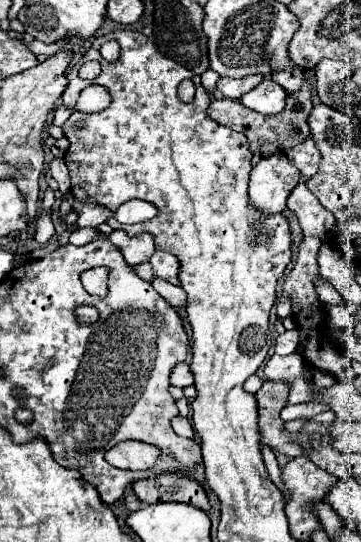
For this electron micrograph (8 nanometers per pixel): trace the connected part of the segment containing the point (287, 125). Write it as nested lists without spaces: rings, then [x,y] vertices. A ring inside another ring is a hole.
[[[306,72],[304,74],[306,80],[302,84],[302,90],[296,92],[296,94],[288,94],[288,100],[286,100],[286,108],[276,114],[276,116],[262,116],[246,106],[242,106],[238,100],[228,100],[228,98],[222,98],[222,100],[214,100],[208,108],[208,116],[212,120],[216,120],[218,124],[224,124],[236,132],[244,132],[248,136],[248,142],[250,142],[250,150],[252,154],[260,154],[260,156],[272,156],[272,154],[280,154],[284,148],[286,148],[286,142],[288,142],[288,150],[296,144],[300,144],[304,138],[310,136],[310,128],[308,128],[308,114],[312,110],[312,100],[310,100],[310,94],[312,94],[312,86],[310,86],[310,78],[314,76],[314,72]]]

